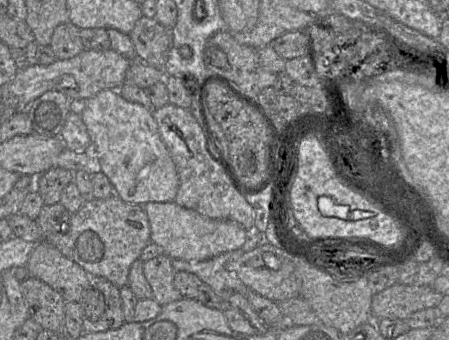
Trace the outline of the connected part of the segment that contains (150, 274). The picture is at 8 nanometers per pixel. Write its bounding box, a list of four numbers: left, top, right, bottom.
[143,254,182,306]

